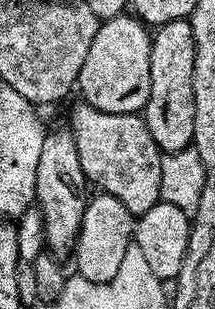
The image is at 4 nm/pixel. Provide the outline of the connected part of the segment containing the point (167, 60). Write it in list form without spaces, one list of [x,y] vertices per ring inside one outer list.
[[[189,19],[168,21],[153,32],[150,41],[150,92],[144,118],[152,141],[163,153],[187,150],[194,142],[194,34]]]

